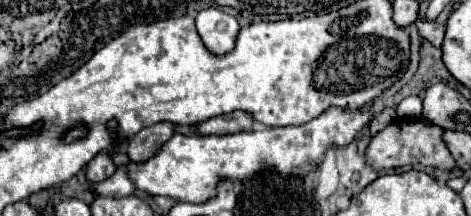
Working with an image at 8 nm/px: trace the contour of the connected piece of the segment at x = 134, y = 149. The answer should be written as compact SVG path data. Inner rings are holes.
M156 123L152 127L146 127L130 137L124 153L132 163L144 163L160 151L160 147L172 137L172 133L174 125L170 123Z

